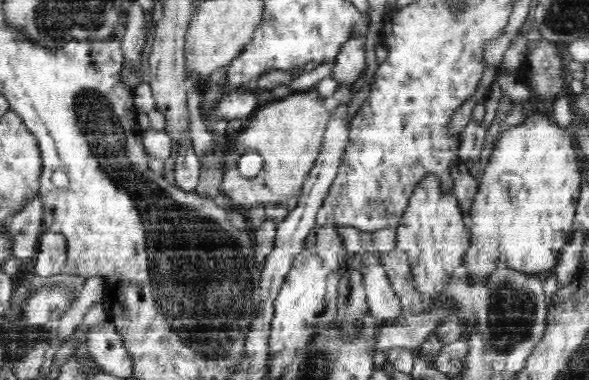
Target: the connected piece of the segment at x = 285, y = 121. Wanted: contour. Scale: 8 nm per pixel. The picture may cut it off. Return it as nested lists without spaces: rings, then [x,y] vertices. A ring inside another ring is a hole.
[[[284,92],[267,105],[258,108],[239,131],[235,148],[239,152],[259,153],[264,161],[263,169],[253,178],[243,178],[238,170],[226,170],[220,192],[230,198],[232,206],[248,209],[258,204],[284,205],[288,198],[298,198],[305,179],[316,164],[330,111],[330,100],[310,92]]]

